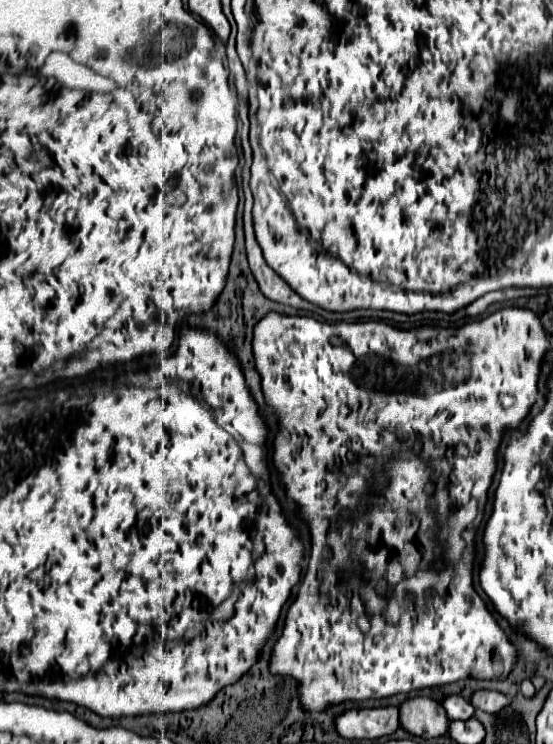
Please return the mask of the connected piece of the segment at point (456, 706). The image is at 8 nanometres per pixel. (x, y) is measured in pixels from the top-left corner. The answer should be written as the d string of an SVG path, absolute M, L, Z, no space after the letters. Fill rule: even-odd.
M460 695L446 697L442 705L446 707L446 713L448 713L450 721L468 721L474 715L474 707L470 705L470 701L466 701Z

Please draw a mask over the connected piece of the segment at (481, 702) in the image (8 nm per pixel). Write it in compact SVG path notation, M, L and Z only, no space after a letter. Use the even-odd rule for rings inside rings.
M482 689L482 691L476 691L472 695L472 705L476 709L486 711L486 713L498 713L504 707L510 705L510 699L506 695L502 695L502 693L498 693L498 691L486 691L486 689Z

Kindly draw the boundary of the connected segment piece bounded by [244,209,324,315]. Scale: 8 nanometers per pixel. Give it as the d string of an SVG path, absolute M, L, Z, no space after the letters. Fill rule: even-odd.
M246 209L244 213L244 233L246 233L246 253L248 253L248 263L250 263L250 269L254 273L254 277L258 279L258 285L260 285L260 291L272 299L272 301L278 301L278 303L284 303L284 305L290 305L290 307L296 307L296 309L304 309L304 311L314 311L318 315L324 315L324 309L312 305L310 301L302 299L296 291L290 289L290 285L274 271L270 269L270 265L264 261L262 257L262 249L256 241L256 235L254 235L254 225L252 225L252 209Z

